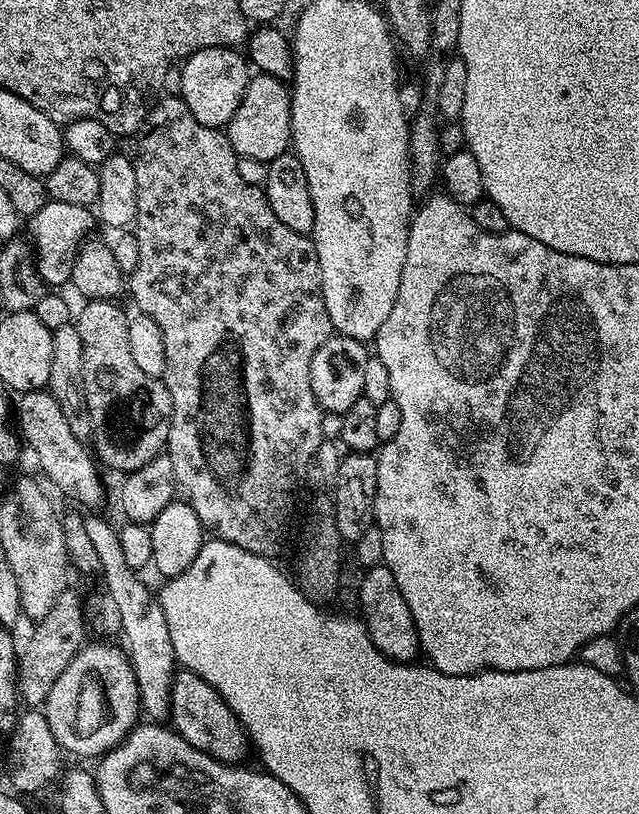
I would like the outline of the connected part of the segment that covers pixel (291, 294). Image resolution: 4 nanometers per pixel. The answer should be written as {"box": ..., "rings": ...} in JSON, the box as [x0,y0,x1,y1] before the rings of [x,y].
{"box":[126,96,334,558],"rings":[[[164,96],[153,103],[136,142],[134,163],[138,206],[134,234],[138,238],[138,266],[127,277],[126,288],[129,293],[132,291],[135,311],[154,318],[162,329],[162,343],[166,346],[166,370],[162,379],[170,390],[172,403],[166,455],[170,462],[174,462],[174,478],[179,491],[215,539],[230,542],[240,550],[272,558],[284,540],[284,531],[292,516],[292,495],[300,484],[300,475],[307,470],[308,464],[310,468],[315,461],[322,448],[320,439],[324,436],[325,417],[314,398],[314,390],[310,390],[310,362],[314,362],[318,346],[334,335],[334,329],[322,298],[322,270],[318,266],[316,247],[312,244],[311,235],[295,232],[290,230],[290,226],[282,226],[282,222],[278,222],[274,210],[270,210],[270,202],[264,197],[263,187],[256,185],[255,188],[240,173],[241,161],[230,146],[227,135],[219,128],[198,122],[179,96]]]}

